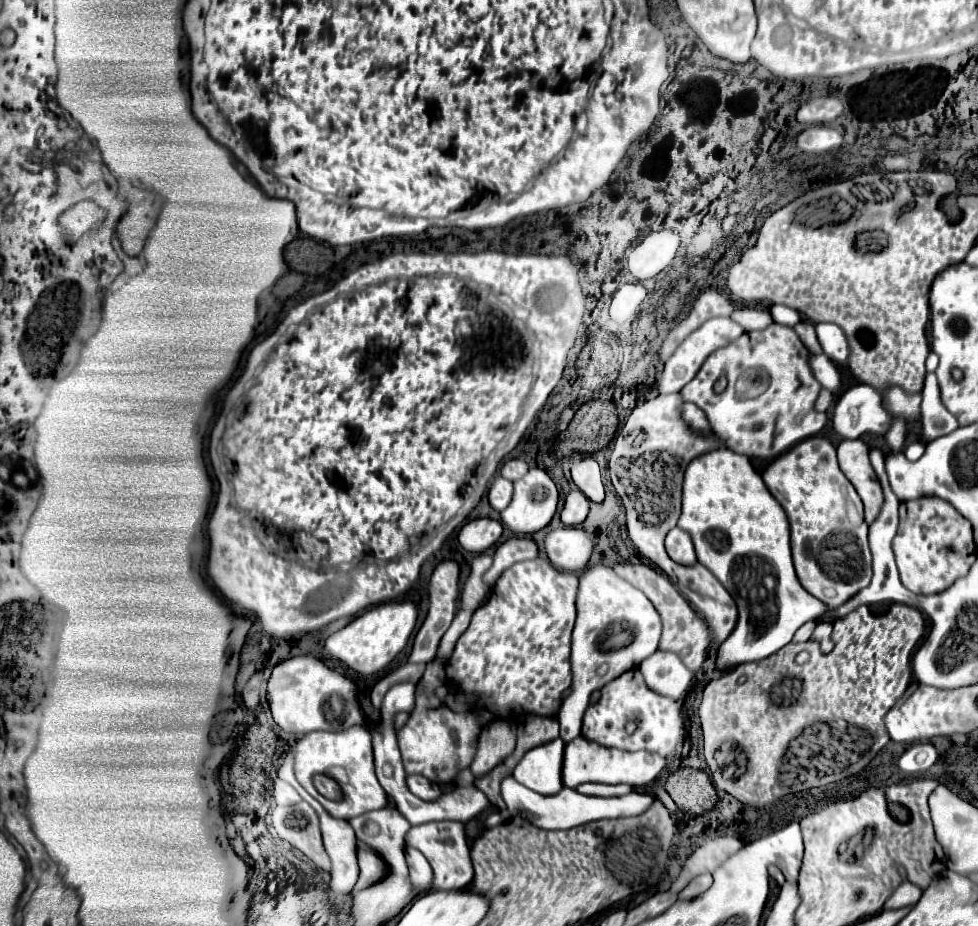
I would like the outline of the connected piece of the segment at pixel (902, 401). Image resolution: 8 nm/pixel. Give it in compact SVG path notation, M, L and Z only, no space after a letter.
M891 388L883 398L883 408L893 414L905 416L905 420L919 420L921 400L921 393L908 394L902 388Z

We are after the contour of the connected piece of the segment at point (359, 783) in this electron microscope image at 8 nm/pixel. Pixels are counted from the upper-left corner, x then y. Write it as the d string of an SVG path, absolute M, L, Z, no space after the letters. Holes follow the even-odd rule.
M353 726L345 732L311 732L303 738L299 738L295 742L295 776L297 776L299 784L317 802L321 802L321 806L335 818L351 820L351 818L361 816L365 812L383 808L387 804L387 794L381 788L381 784L377 782L375 768L373 768L371 734L363 726ZM313 774L327 774L327 776L333 776L333 778L335 778L335 774L337 776L343 774L341 780L337 778L337 782L341 784L341 790L343 790L343 800L331 802L325 796L321 796L311 782Z

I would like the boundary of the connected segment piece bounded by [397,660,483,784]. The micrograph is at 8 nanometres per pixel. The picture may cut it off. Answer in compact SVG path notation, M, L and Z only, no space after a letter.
M437 660L429 662L425 674L419 680L421 688L415 692L415 706L409 712L409 720L401 730L397 730L397 744L403 756L405 772L423 774L435 784L441 784L441 774L443 784L455 784L457 774L471 766L479 746L479 732L483 728L477 714L453 712L435 696L437 686L445 682L445 664L439 664Z

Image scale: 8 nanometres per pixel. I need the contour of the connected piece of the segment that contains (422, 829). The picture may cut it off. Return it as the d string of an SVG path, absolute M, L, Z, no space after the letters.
M425 822L409 830L407 846L415 846L417 850L421 850L433 868L433 882L429 888L431 892L447 888L467 888L467 884L473 880L471 856L467 844L461 844L461 838L465 838L461 822Z

